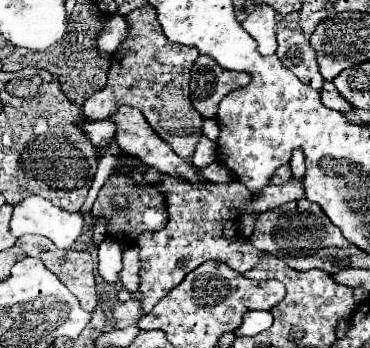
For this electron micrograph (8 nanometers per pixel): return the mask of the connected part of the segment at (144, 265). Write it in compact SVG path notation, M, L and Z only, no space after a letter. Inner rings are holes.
M163 175L163 183L157 185L165 191L169 221L163 231L147 231L137 237L139 259L141 259L141 315L147 315L173 287L177 287L189 271L199 267L205 261L221 261L235 269L237 273L245 273L255 263L259 263L261 251L255 251L247 239L237 235L237 213L235 209L251 201L251 191L245 189L243 183L203 183L191 185L183 179Z

